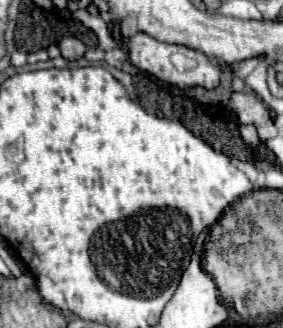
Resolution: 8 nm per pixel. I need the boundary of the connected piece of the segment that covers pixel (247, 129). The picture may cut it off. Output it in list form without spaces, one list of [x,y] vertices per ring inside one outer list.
[[[252,124],[240,126],[240,134],[242,134],[242,140],[244,140],[248,146],[256,148],[256,146],[260,144],[260,138],[258,138],[258,134],[256,134],[256,128],[254,128]]]

